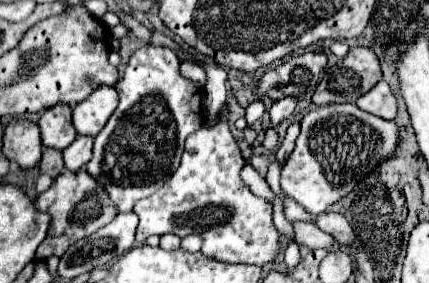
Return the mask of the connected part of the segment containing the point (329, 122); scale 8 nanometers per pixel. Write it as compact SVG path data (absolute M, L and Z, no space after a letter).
M327 104L307 112L295 150L281 170L281 190L293 196L309 214L319 216L353 192L379 164L387 162L401 144L401 130L393 122L371 116L355 104Z

